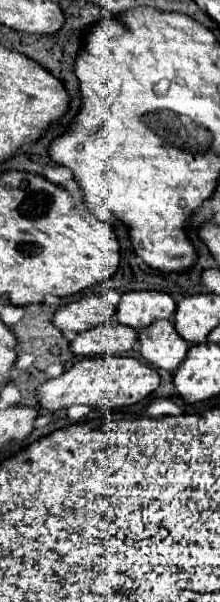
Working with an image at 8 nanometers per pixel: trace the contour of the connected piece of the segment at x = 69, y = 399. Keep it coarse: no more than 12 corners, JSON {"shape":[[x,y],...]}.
{"shape":[[87,357],[37,389],[47,411],[129,407],[159,387],[131,357]]}

